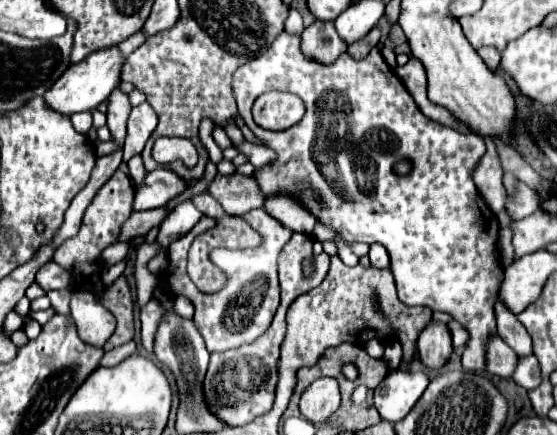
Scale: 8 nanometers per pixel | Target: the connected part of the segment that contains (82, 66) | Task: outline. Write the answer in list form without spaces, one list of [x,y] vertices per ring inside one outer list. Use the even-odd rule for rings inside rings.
[[[110,46],[106,50],[98,50],[98,52],[90,54],[90,58],[84,58],[82,62],[72,64],[58,78],[58,82],[48,90],[48,94],[44,94],[46,106],[50,110],[56,110],[58,114],[66,114],[66,116],[72,116],[76,112],[94,110],[118,86],[118,82],[120,82],[120,66],[122,64],[124,64],[124,58],[120,56],[120,50],[116,46]]]

